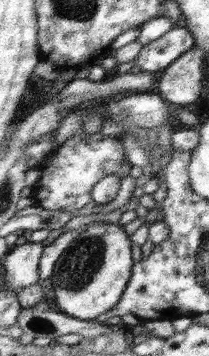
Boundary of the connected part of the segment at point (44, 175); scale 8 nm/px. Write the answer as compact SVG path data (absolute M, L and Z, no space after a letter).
M101 133L90 134L87 138L81 138L77 134L73 139L65 142L58 149L53 149L53 152L48 155L45 161L39 166L40 177L39 181L33 189L30 189L27 197L37 198L37 206L47 211L63 211L70 214L72 218L78 216L89 216L95 213L97 203L93 199L94 186L99 181L109 175L117 175L121 179L129 176L130 165L123 165L123 159L127 158L127 145L122 145L117 138L102 137Z

